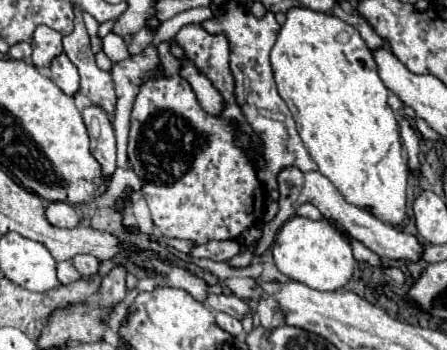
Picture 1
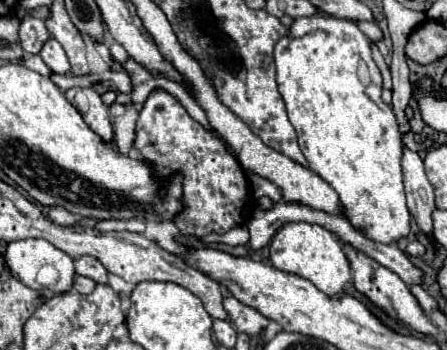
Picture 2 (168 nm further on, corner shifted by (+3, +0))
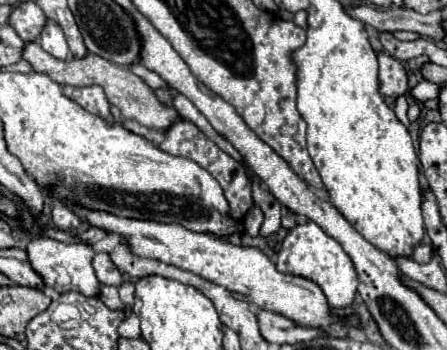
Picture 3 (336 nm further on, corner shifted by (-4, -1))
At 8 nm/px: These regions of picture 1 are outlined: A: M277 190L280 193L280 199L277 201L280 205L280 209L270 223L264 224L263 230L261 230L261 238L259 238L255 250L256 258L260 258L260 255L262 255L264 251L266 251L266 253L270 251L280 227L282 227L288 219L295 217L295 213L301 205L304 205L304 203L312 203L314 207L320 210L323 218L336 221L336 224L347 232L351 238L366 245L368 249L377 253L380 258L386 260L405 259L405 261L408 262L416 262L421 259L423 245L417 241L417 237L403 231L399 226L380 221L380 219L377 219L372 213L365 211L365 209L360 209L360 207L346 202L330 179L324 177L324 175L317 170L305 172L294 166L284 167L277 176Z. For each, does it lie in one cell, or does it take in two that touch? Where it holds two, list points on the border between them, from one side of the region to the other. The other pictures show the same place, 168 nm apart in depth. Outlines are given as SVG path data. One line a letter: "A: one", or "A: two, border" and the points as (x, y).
A: one

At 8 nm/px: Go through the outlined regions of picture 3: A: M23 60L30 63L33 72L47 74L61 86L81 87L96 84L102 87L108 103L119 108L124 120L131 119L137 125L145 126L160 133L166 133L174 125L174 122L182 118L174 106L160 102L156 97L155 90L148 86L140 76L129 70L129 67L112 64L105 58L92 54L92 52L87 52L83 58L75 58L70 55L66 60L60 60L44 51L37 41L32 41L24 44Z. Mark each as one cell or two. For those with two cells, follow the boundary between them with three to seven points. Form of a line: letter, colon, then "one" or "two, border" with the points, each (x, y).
A: one

